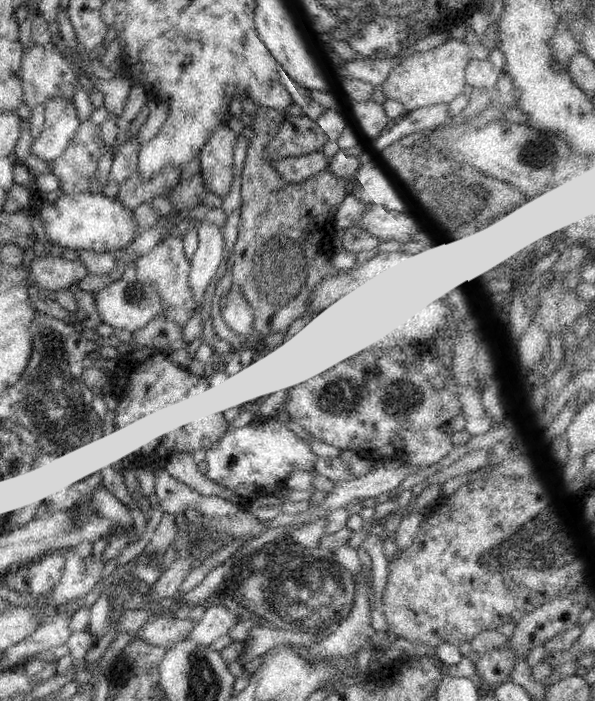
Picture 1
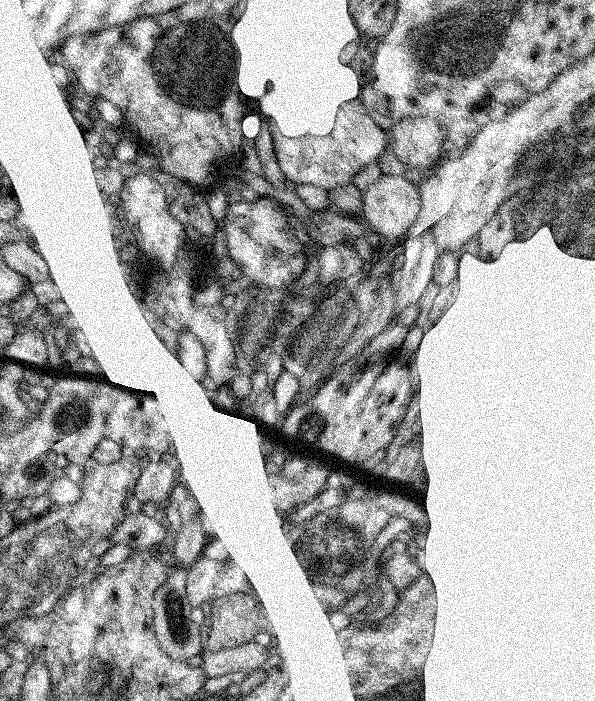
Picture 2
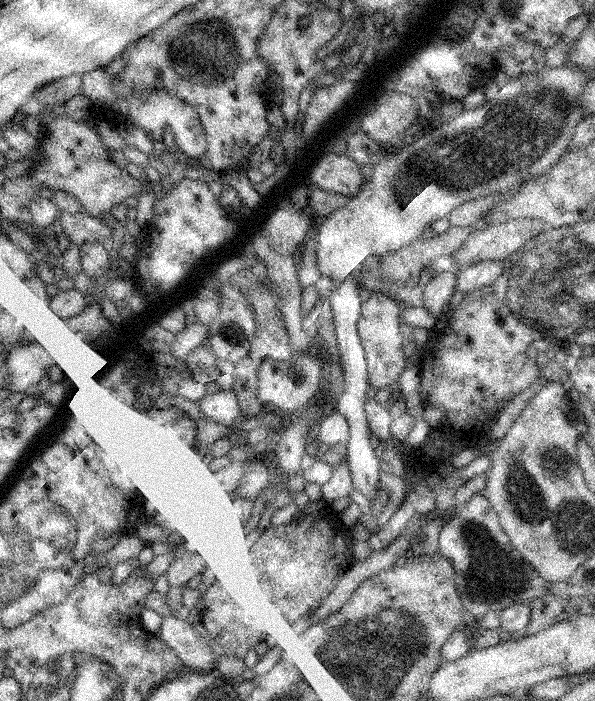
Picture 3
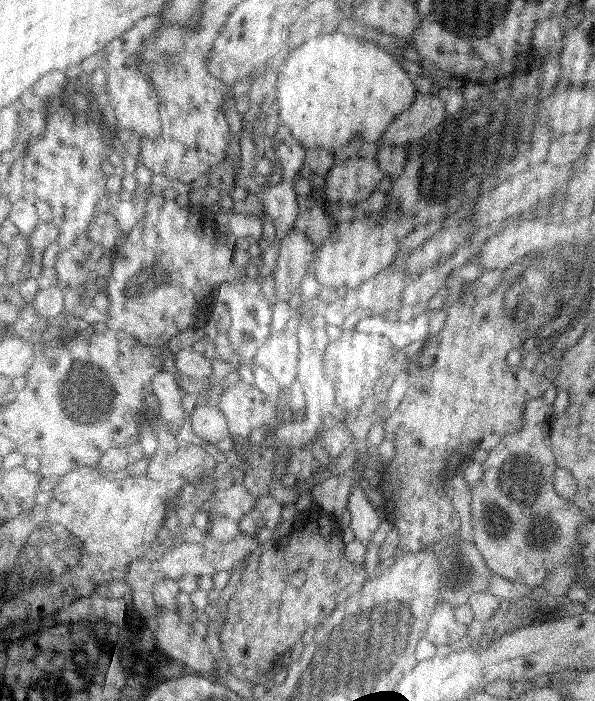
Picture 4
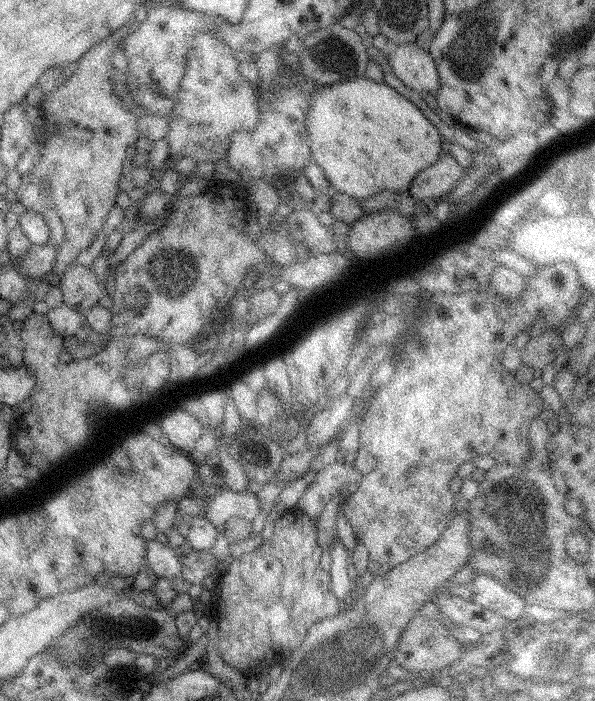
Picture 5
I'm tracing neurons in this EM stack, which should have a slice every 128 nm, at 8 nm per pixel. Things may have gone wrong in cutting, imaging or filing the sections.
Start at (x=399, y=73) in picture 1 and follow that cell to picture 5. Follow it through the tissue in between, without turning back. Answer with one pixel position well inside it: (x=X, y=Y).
(x=431, y=185)

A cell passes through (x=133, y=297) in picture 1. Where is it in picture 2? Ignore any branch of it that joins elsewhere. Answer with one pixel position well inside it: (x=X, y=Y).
(x=27, y=352)

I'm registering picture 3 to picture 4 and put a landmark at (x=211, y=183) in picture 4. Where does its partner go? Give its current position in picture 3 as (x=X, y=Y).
(x=249, y=171)

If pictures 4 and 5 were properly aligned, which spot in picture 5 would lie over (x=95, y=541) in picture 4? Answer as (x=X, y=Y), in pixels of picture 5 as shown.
(x=74, y=517)

